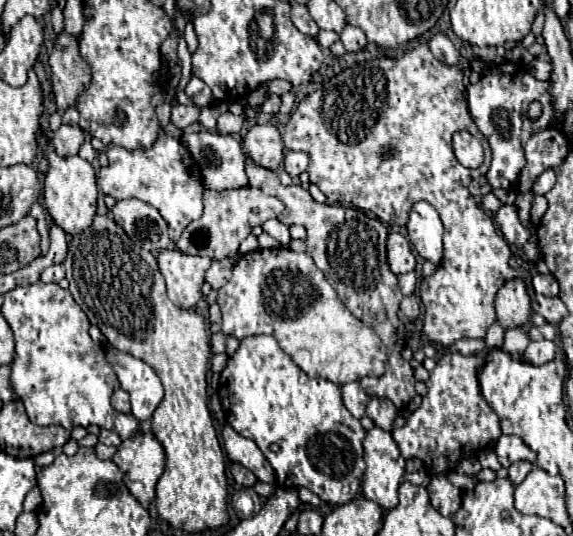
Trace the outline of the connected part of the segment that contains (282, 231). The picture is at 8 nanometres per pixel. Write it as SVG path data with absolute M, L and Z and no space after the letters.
M277 218L269 219L262 225L263 231L271 234L275 240L281 242L281 246L287 246L291 236L289 236L289 228L285 224L281 224Z

